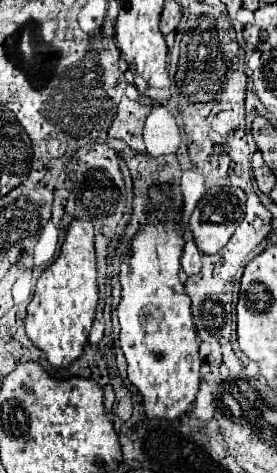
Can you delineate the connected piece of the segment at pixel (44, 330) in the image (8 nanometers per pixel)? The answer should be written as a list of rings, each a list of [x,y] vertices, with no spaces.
[[[86,220],[70,224],[60,256],[42,272],[26,314],[26,334],[38,346],[52,368],[68,368],[80,358],[88,342],[96,306],[98,306],[98,270],[94,252],[94,228]]]

